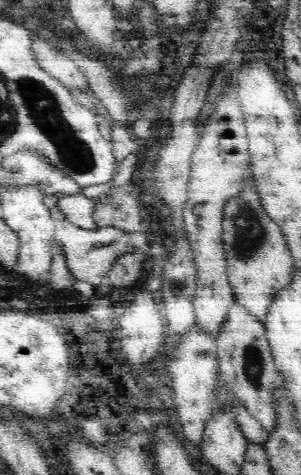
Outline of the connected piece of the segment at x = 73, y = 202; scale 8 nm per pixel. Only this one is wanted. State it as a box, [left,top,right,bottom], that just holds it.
[57,193,110,230]

